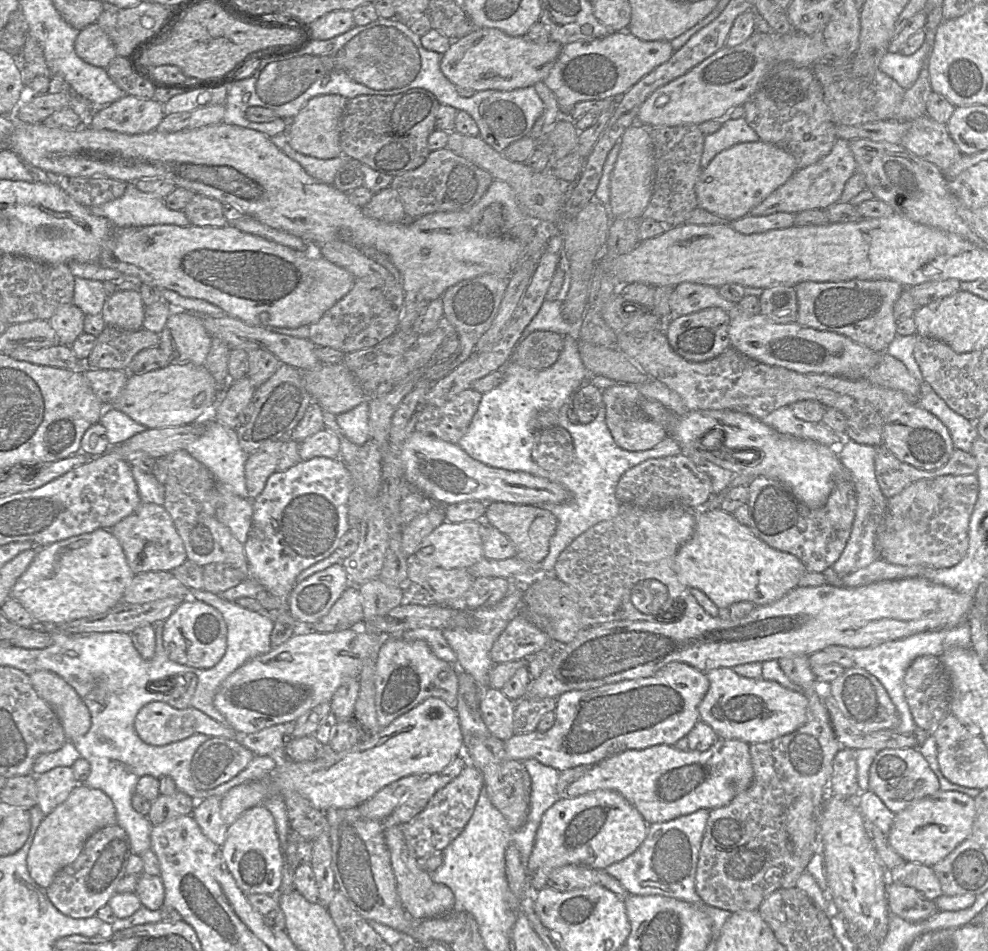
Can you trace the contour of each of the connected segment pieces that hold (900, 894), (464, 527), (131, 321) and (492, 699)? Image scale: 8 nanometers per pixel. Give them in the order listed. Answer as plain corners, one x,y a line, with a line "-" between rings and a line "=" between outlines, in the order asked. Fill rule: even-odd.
888,881
886,895
891,915
899,916
909,922
928,919
939,911
934,900
927,899
909,886
=
444,521
422,541
413,558
429,567
439,567
446,570
468,570
484,558
481,537
482,523
483,521
464,521
460,523
=
116,291
108,297
101,314
107,326
136,331
142,328
145,305
138,291
=
486,688
481,691
479,712
488,731
506,741
514,736
513,717
516,704
500,689

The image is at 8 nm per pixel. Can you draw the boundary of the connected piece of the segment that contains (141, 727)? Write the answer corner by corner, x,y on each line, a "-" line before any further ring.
158,701
150,702
139,710
134,720
134,729
144,743
152,746
164,746
194,734
236,739
235,732
228,725
220,724
193,707
176,709

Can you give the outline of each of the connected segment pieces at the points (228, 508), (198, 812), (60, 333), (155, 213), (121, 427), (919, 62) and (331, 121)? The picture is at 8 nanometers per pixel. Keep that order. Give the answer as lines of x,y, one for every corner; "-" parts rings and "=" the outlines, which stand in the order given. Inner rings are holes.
220,484
218,490
221,495
221,505
216,511
216,518
243,545
248,539
251,527
253,503
248,498
237,496
=
212,796
196,801
192,817
209,840
220,847
224,844
228,826
220,814
219,797
=
74,303
60,306
48,320
57,334
57,342
71,345
84,332
84,317
=
133,182
127,184
125,193
113,201
88,207
97,216
107,218
117,228
142,227
151,225
176,225
186,227
191,225
184,211
171,210
166,207
163,197
140,191
=
111,406
104,408
100,423
107,430
110,446
121,444
147,430
146,426
135,422
124,412
=
925,36
923,44
915,53
911,55
902,55
899,52
885,53
879,62
879,69
888,76
890,76
892,79
894,79
899,84
899,86
901,86
904,89
908,89
917,80
926,58
928,60
929,65
930,54
931,54
931,44
929,44
929,42
927,41
927,36
=
320,95
311,98
300,112
288,121
285,132
290,146
297,152
318,159
331,159
342,154
340,122
348,99
341,95

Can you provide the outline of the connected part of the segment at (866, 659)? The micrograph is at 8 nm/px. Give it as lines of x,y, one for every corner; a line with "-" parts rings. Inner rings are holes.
964,622
956,627
920,632
872,647
849,648
830,645
823,651
843,653
853,660
855,664
854,667
862,668
875,676
883,685
896,707
899,716
899,724
894,730
900,734
912,734
920,728
913,720
909,705
904,695
904,677
908,667
916,658
923,655
934,655
940,657
946,649
952,646
971,648
970,633
971,630
969,624

